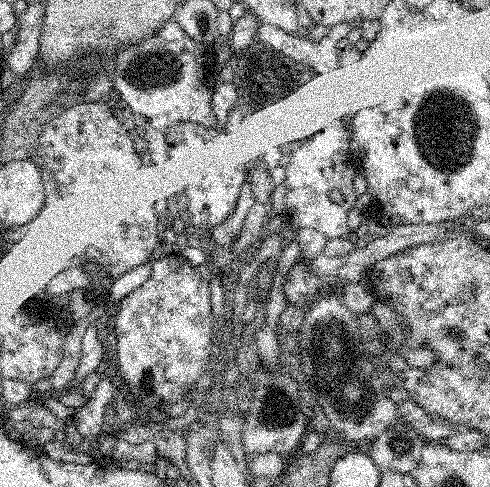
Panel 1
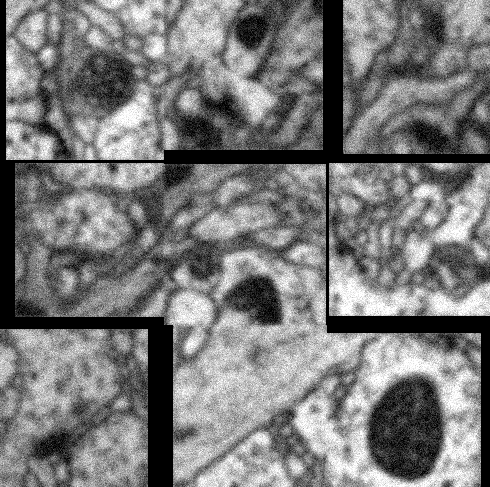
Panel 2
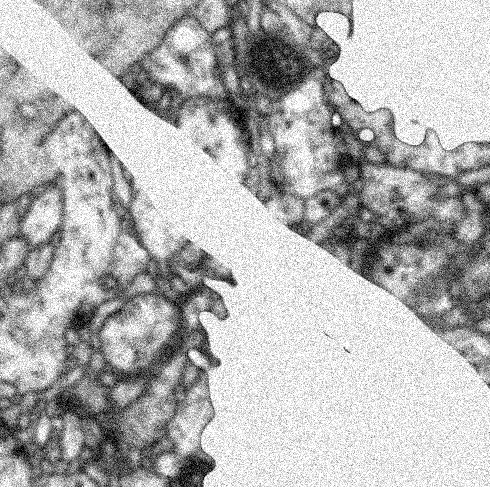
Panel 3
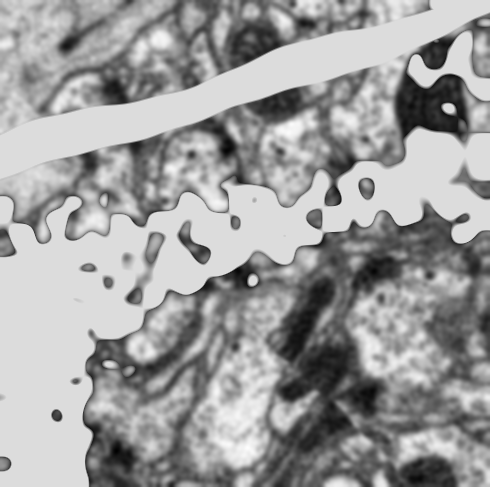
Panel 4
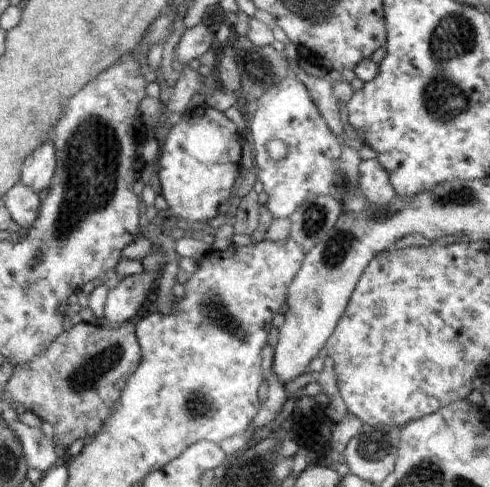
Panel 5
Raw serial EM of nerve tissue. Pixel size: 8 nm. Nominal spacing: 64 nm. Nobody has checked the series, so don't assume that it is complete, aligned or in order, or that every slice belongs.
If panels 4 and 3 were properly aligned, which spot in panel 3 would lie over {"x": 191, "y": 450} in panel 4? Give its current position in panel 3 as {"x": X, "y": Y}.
{"x": 169, "y": 443}

